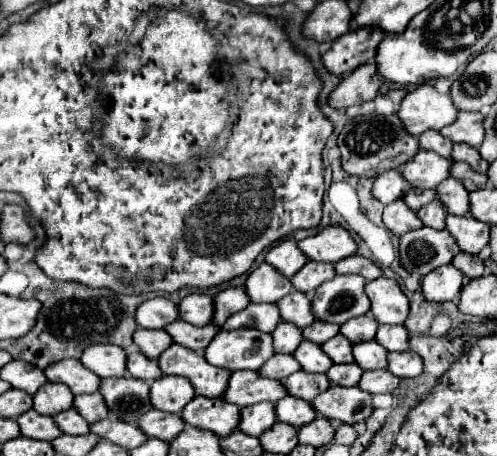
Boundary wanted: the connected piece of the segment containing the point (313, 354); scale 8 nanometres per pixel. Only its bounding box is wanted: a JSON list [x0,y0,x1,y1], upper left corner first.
[294,341,332,373]

